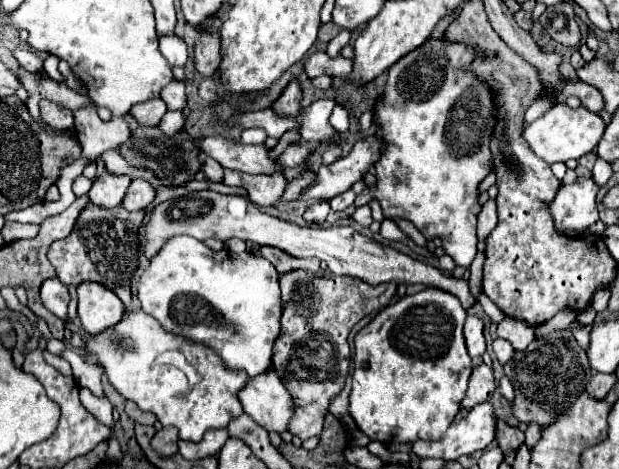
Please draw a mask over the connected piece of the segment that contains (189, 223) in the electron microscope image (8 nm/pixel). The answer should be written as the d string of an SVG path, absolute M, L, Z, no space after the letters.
M194 191L178 199L164 201L154 207L150 221L144 227L144 255L152 259L158 249L174 235L190 235L198 241L206 241L208 237L228 241L232 237L238 237L242 241L252 241L258 245L270 245L278 247L294 257L318 257L328 265L328 269L334 275L350 275L360 281L366 281L368 285L380 285L380 283L406 283L406 285L428 285L434 289L448 291L456 295L464 309L470 309L476 299L470 295L468 281L454 279L444 275L440 269L426 265L424 261L416 261L392 247L386 247L378 243L372 237L364 237L356 233L352 227L328 227L328 229L316 229L316 227L298 227L294 223L282 221L278 217L262 213L248 197L242 195L220 195L214 191Z

